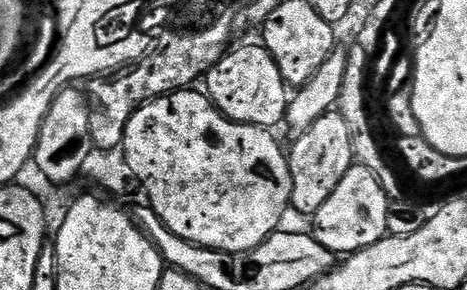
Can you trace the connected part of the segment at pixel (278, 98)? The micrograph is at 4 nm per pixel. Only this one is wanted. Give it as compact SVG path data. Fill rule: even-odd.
M264 44L241 45L230 48L224 57L211 67L211 71L205 74L203 78L204 88L207 90L207 96L225 116L230 117L232 121L242 121L245 125L259 125L262 127L274 127L281 125L285 120L285 110L289 108L291 100L290 90L285 84L283 75L273 56L266 51Z

